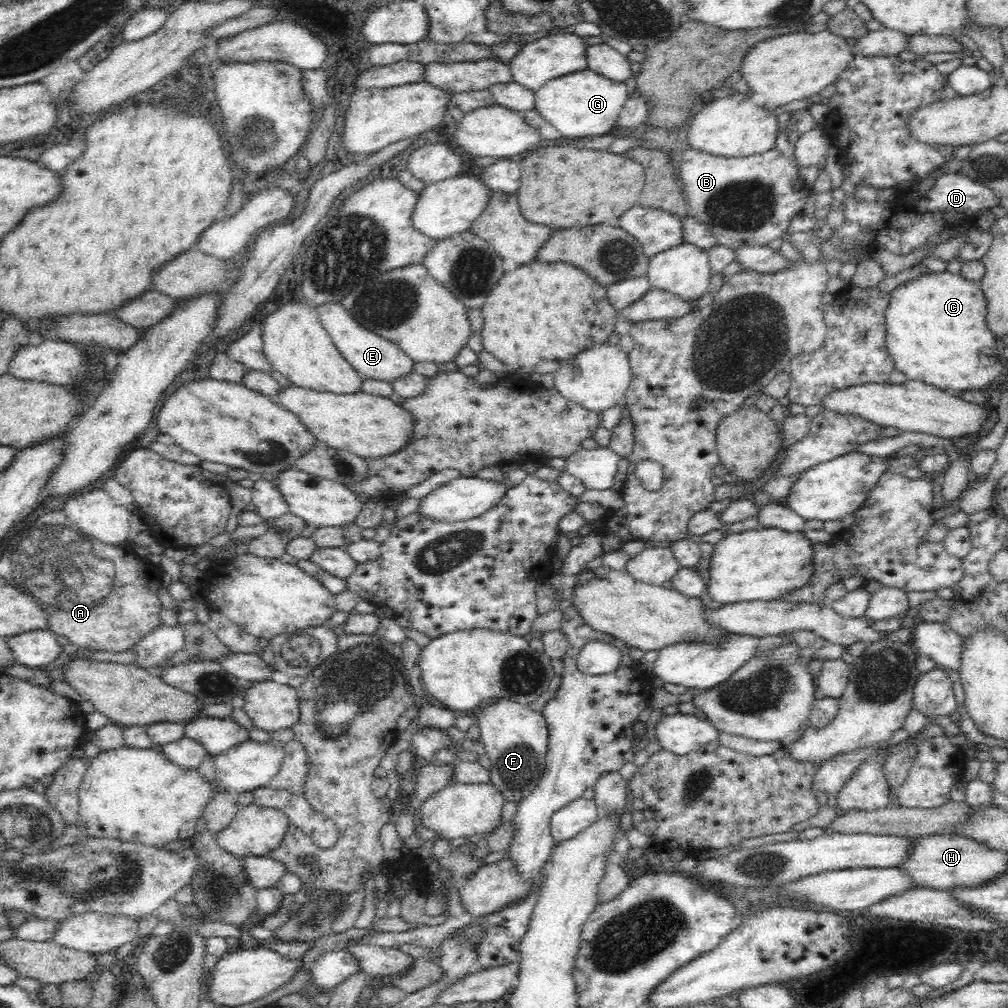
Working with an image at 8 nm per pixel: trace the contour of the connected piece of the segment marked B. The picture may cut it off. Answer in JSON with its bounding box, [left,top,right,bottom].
[680,148,808,250]

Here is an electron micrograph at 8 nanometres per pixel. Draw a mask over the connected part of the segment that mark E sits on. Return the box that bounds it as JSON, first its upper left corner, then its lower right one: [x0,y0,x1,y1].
[314,302,413,382]

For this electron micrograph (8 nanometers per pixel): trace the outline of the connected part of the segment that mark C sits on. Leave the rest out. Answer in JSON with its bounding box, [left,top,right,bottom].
[885,272,1007,393]

